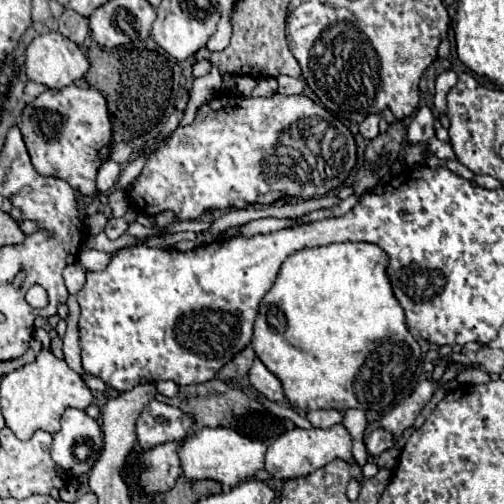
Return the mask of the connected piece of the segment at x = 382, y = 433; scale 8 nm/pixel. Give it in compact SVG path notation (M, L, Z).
M377 428L377 430L371 432L371 436L365 442L365 446L367 446L369 454L379 456L381 452L385 452L389 448L397 448L397 442L395 442L395 438L393 438L391 432L387 432L385 428Z

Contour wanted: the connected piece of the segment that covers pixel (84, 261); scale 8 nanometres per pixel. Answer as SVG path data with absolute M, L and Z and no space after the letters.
M81 248L81 252L79 252L79 262L89 272L97 272L97 270L107 268L109 260L111 260L111 254L99 252L95 248Z

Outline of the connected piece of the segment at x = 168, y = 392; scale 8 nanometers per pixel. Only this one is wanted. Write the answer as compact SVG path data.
M159 381L155 382L157 392L166 396L173 397L179 392L179 386L173 381Z

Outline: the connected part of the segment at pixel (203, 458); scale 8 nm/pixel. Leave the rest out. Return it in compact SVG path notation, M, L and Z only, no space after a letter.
M225 426L203 428L197 434L187 436L179 448L185 478L189 480L211 478L227 486L237 486L241 482L247 482L255 476L257 470L263 470L265 452L267 444L263 440L241 436L235 428L225 428Z

